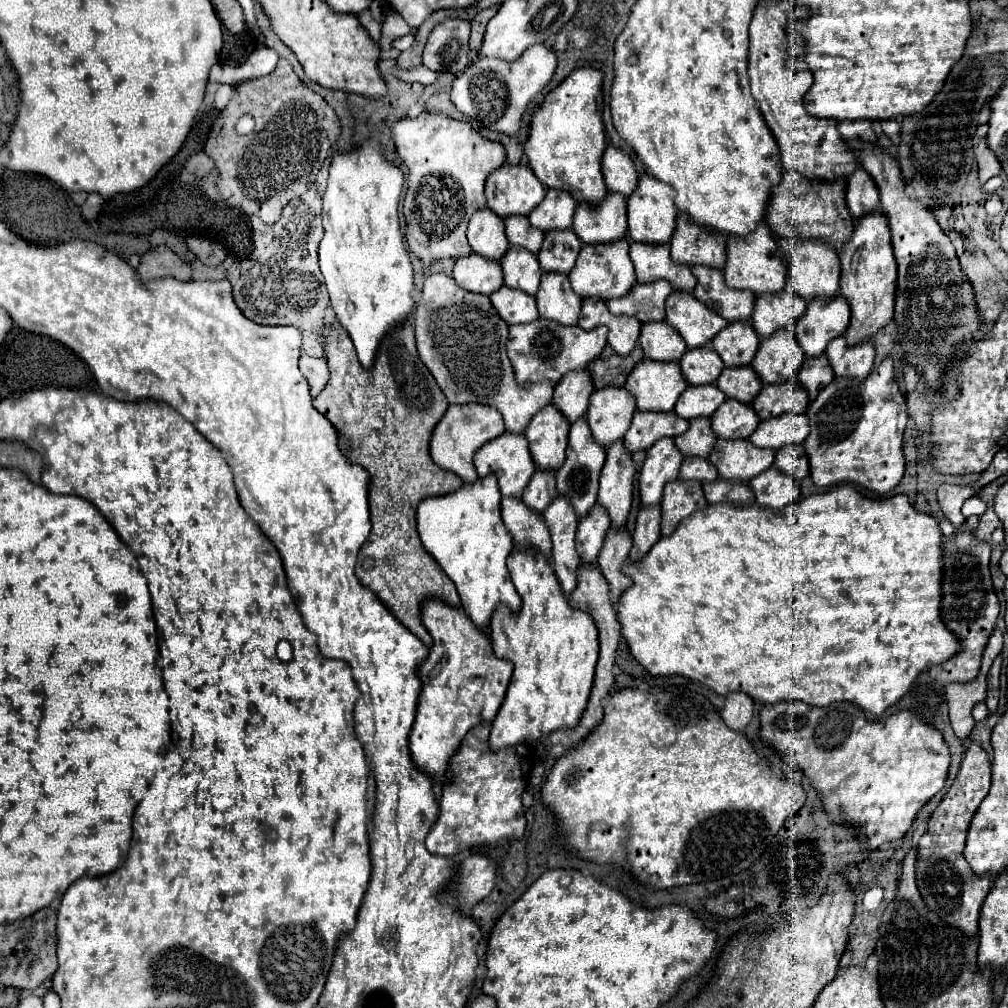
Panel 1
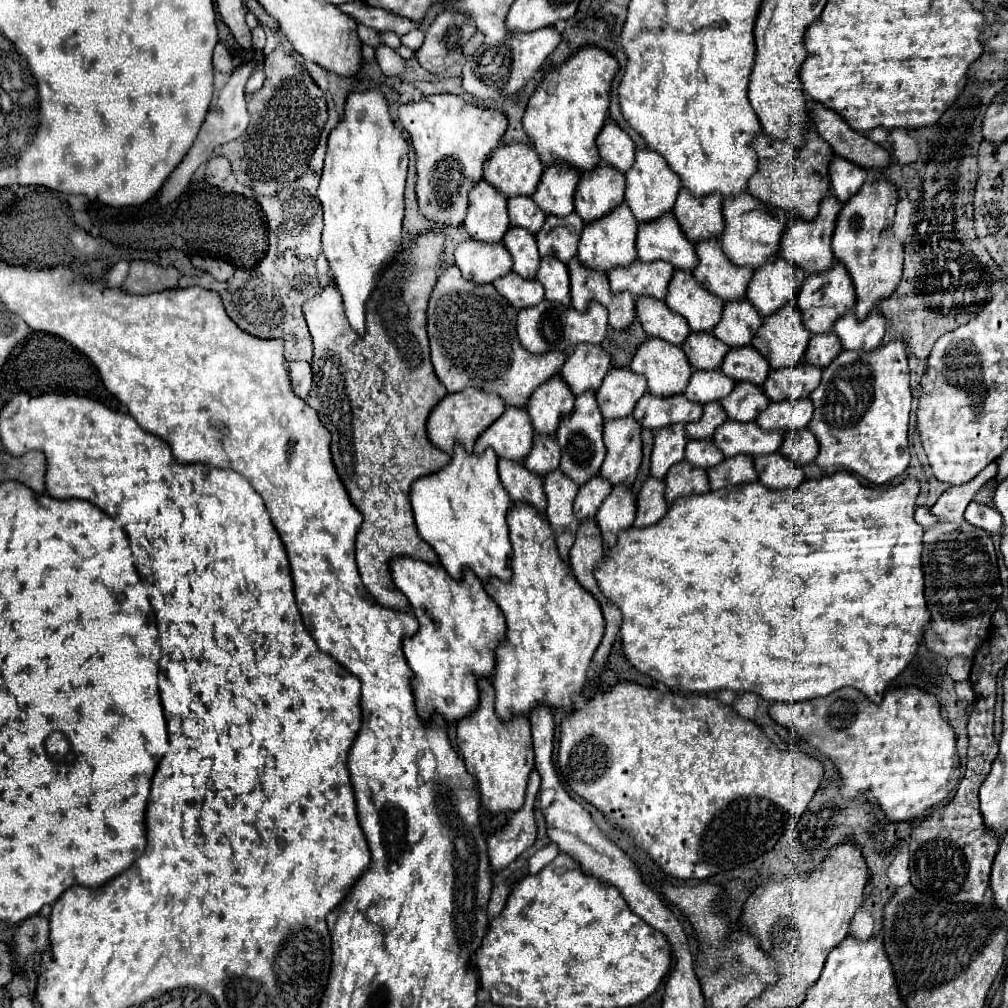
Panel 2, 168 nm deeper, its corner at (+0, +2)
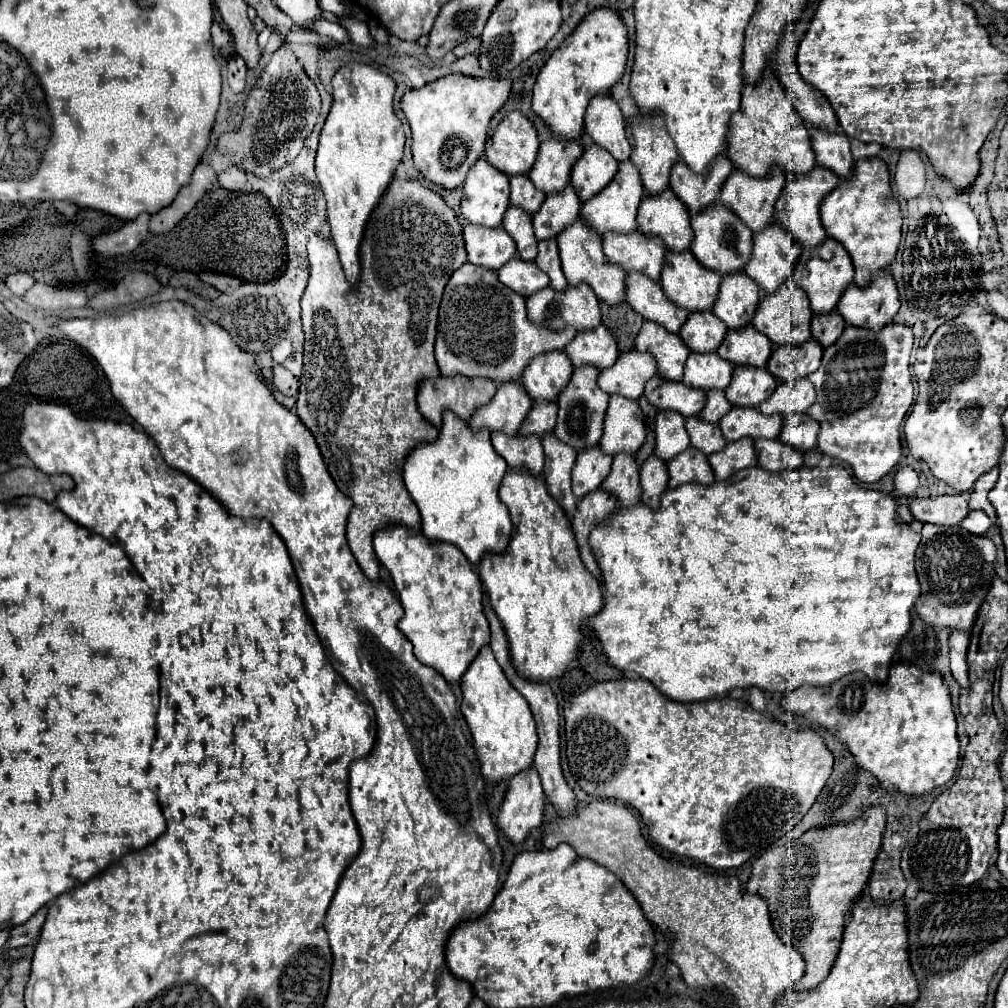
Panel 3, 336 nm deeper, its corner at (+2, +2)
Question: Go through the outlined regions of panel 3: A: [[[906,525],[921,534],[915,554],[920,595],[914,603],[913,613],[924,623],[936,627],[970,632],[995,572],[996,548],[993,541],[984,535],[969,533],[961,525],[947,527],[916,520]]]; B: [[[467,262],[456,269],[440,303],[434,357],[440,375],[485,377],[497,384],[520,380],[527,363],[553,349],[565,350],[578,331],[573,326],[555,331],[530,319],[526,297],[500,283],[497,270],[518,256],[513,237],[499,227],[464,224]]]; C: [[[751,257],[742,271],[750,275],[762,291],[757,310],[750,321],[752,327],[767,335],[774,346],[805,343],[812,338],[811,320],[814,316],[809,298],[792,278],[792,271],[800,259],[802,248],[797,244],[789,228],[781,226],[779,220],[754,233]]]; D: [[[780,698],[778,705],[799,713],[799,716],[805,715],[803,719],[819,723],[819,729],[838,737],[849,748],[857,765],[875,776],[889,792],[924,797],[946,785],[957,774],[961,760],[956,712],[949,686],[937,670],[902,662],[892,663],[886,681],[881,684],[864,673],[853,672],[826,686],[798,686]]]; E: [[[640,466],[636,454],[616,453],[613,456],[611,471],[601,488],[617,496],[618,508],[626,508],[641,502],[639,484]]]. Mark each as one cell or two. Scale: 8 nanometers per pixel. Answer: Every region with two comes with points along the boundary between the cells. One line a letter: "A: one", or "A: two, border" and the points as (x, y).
A: one
B: two, border (467, 262), (473, 262), (478, 266), (484, 266), (496, 271)
C: two, border (791, 276), (772, 293), (765, 293), (763, 295)
D: one
E: one

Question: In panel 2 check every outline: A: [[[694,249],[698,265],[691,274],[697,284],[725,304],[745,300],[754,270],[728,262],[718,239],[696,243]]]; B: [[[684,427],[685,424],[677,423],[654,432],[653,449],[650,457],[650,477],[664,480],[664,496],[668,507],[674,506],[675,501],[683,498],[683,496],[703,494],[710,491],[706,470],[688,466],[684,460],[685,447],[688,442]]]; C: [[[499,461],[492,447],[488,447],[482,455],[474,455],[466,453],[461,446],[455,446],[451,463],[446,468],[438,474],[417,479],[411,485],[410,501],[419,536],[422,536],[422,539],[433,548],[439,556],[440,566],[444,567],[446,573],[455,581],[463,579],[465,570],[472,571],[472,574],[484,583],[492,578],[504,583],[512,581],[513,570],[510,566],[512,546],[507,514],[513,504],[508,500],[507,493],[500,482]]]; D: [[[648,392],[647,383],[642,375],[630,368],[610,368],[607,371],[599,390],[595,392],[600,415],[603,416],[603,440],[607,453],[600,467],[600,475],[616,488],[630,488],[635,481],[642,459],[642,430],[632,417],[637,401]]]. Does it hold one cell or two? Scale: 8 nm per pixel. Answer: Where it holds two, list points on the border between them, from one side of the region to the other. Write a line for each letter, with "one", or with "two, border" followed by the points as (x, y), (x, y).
A: one
B: two, border (683, 460), (673, 464), (666, 472), (664, 479)
C: one
D: two, border (631, 416), (615, 418), (612, 421), (604, 422)

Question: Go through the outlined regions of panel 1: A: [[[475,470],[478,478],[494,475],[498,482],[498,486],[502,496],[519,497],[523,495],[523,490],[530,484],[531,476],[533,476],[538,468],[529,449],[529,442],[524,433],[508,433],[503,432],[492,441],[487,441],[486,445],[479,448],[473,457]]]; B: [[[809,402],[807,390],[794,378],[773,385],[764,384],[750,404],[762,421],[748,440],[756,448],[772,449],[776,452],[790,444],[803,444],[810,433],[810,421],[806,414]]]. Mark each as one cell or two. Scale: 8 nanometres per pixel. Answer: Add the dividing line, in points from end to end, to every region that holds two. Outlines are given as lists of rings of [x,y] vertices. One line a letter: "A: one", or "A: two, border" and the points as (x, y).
A: one
B: two, border (805, 414), (787, 411), (762, 420)

